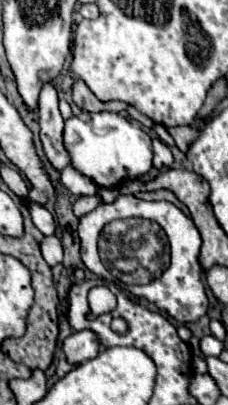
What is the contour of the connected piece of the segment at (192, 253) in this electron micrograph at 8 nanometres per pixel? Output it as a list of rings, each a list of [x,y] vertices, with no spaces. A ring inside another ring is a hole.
[[[120,195],[110,205],[104,205],[104,203],[98,205],[94,211],[90,211],[88,215],[84,215],[80,219],[80,225],[78,225],[78,235],[80,235],[80,243],[82,243],[80,253],[82,253],[84,265],[92,273],[96,273],[98,277],[102,277],[106,281],[114,281],[114,277],[110,275],[110,271],[100,263],[100,259],[96,255],[96,239],[98,239],[104,223],[110,223],[112,219],[131,217],[152,219],[152,221],[160,223],[160,227],[164,227],[164,231],[168,235],[168,241],[172,245],[172,253],[170,253],[172,255],[172,261],[170,261],[168,271],[164,271],[164,275],[160,279],[154,279],[148,285],[128,285],[126,289],[132,295],[136,295],[136,297],[148,299],[160,311],[166,311],[170,317],[174,317],[180,323],[192,323],[192,321],[198,321],[200,317],[204,317],[206,315],[206,309],[208,309],[208,299],[206,299],[206,291],[204,291],[204,285],[202,285],[202,267],[198,263],[198,253],[200,253],[202,239],[200,239],[198,229],[192,223],[192,219],[188,215],[184,215],[172,203],[166,203],[166,201],[142,201],[142,199],[132,197],[132,195]]]

